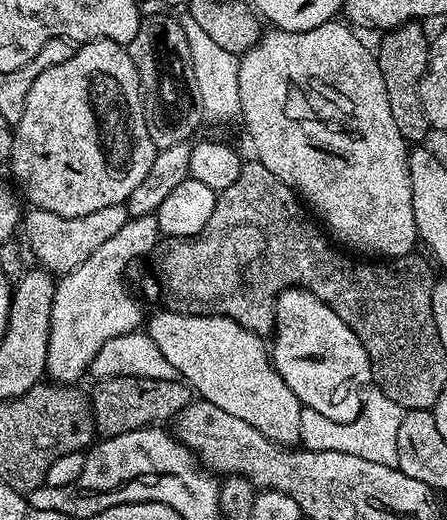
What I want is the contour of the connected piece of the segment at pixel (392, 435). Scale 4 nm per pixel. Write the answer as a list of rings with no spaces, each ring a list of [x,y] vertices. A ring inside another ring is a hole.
[[[378,388],[372,389],[363,399],[363,411],[351,422],[334,422],[321,412],[304,406],[301,412],[301,436],[299,442],[306,449],[321,452],[349,452],[349,456],[361,456],[361,460],[373,460],[373,464],[397,467],[397,428],[405,411]]]

